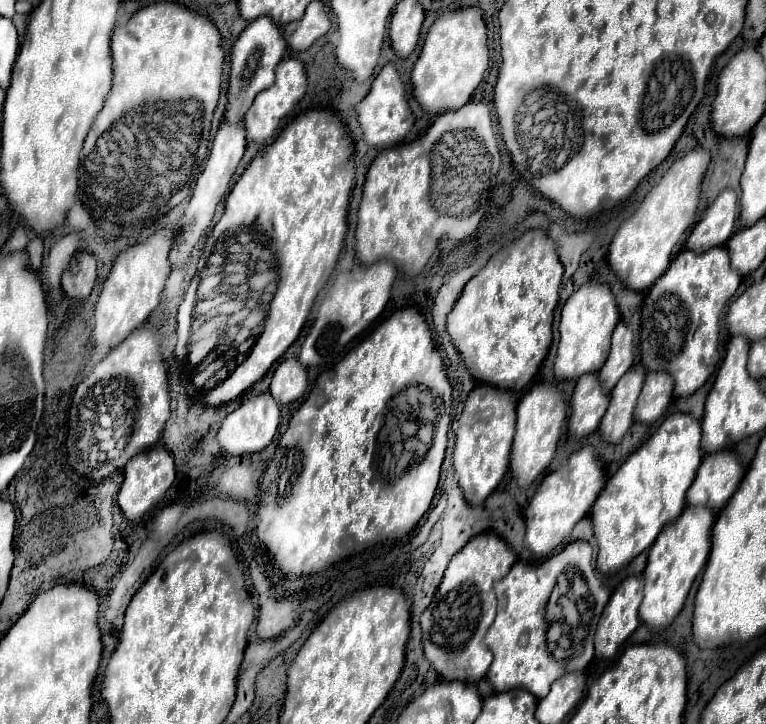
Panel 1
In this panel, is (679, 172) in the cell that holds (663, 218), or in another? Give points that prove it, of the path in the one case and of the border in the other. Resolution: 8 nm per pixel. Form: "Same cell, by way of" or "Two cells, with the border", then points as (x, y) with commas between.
Same cell, by way of (671, 194)

